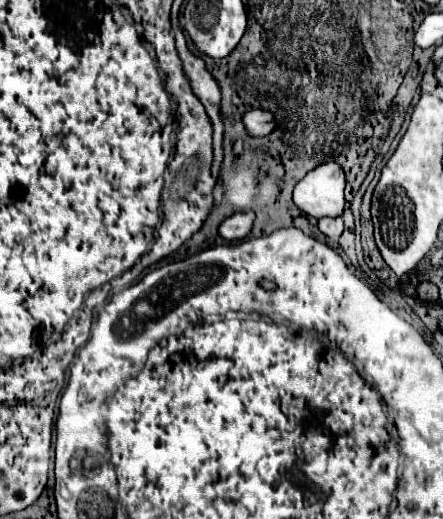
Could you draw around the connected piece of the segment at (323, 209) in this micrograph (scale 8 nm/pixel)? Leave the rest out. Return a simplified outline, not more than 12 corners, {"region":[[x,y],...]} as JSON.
{"region":[[337,163],[309,171],[293,203],[309,217],[341,217],[345,175]]}

